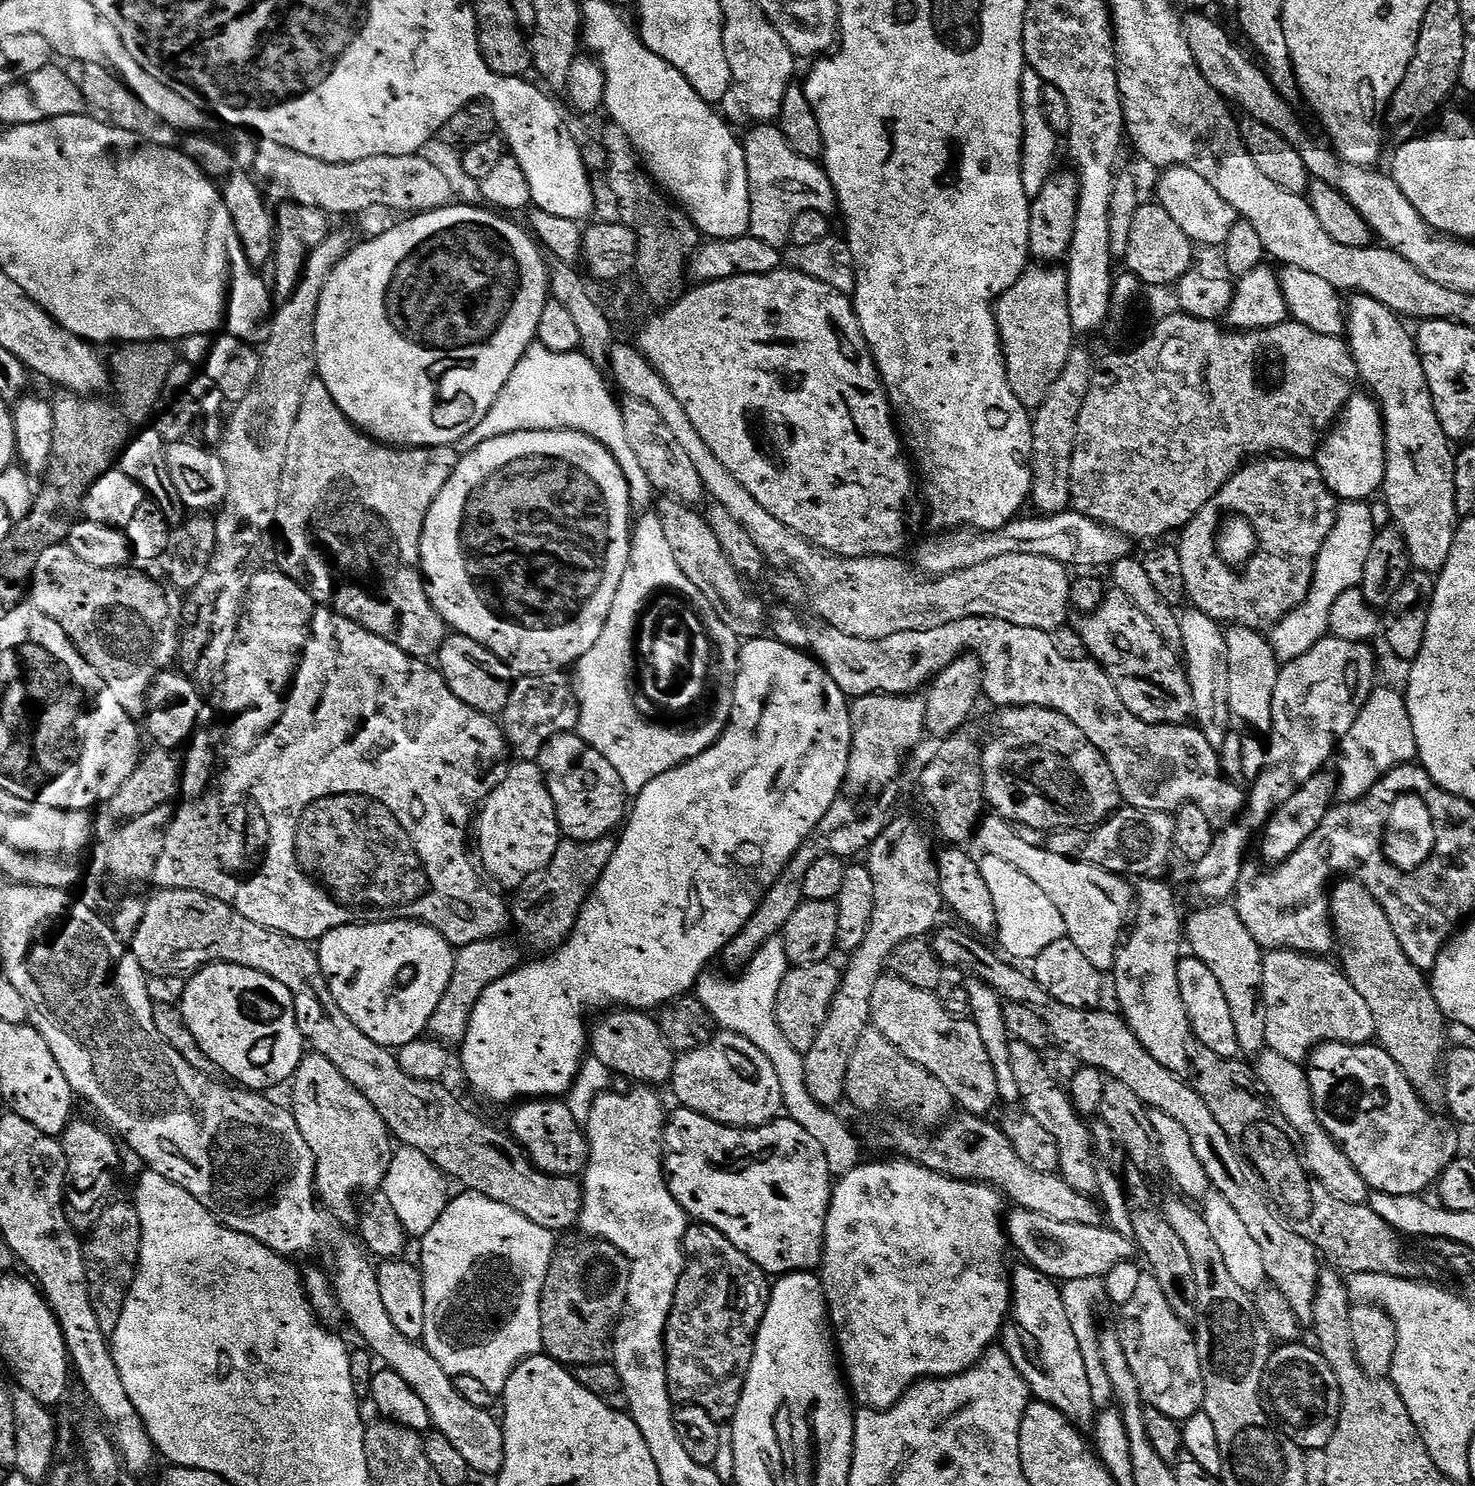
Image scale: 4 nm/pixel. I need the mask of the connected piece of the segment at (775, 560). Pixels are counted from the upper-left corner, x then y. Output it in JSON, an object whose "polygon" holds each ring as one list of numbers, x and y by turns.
{"polygon":[[617,343,609,352,607,363,612,364,611,379,624,391,625,397,633,396,658,410,662,422,666,422,667,428,673,432,674,438,678,438,678,446,686,450,694,470,698,470,698,478,702,478,705,493,717,501,719,507,728,511,742,526,746,526,746,534,754,538,754,546,762,550,765,561,772,564,776,570,791,570,799,576,804,583,807,599,812,600,812,606,816,610,815,615,825,620,834,630,842,630,842,634,850,634,854,638,870,638,881,640,890,638,890,634,902,634,903,632,921,632,922,630,934,630,938,626,946,626,946,622,958,622,962,618,974,618,975,616,989,616,990,618,1002,618,1002,622,1014,622,1014,626,1030,626,1030,630,1042,630,1043,632,1059,633,1058,630,1068,620,1068,612,1072,608,1070,602,1070,586,1073,577,1069,569,1062,562,1054,562,1054,558,1042,558,1038,554,1002,554,1002,558,990,558,990,562,982,562,982,566,970,566,966,570,958,570,954,574,945,576,934,576,925,578,919,571,914,570,911,563,903,564,896,556,867,556,866,558,846,558,845,556,833,556,831,552,823,552,821,548,815,548,806,538,802,538,790,526,778,522,766,506,762,506,722,466,722,461,714,455,714,450,706,446,702,434,694,430,694,422,682,410,682,402,674,398,674,390,666,386,666,382,654,370,654,366,641,353,639,347,628,344]]}

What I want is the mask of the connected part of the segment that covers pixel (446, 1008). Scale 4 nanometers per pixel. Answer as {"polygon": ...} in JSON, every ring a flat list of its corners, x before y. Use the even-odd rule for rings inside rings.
{"polygon":[[497,938,470,942,465,948,456,952,456,968,452,972,452,981,442,1002,438,1002,438,1010,434,1010,426,1029,427,1035,433,1041,444,1046,463,1044,472,1011,478,998,482,998,486,986,498,982,498,978,502,978,507,972,513,972,515,968,521,967,522,959,520,960,519,950,506,941,507,939]]}

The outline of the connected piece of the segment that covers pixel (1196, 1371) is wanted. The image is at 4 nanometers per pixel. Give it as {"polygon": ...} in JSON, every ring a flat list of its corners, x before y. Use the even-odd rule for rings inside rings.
{"polygon":[[1141,1274,1138,1290,1119,1309,1120,1317,1114,1330,1122,1342,1122,1350,1134,1370,1138,1390,1145,1405,1174,1418,1177,1422,1188,1420,1204,1407,1204,1383,1202,1382,1202,1362,1198,1362,1198,1346,1189,1321,1174,1314,1158,1278,1151,1274]]}

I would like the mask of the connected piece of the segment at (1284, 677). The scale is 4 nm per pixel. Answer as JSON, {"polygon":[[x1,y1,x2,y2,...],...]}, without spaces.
{"polygon":[[1331,634,1324,637,1298,658,1287,661,1278,674,1278,686,1274,686,1274,718,1270,739,1267,741,1268,753,1266,766,1262,766,1262,774,1251,781,1246,792,1246,807,1235,822,1225,824,1217,831,1214,846,1191,869,1192,880,1196,883,1196,892,1204,902,1228,902,1236,895,1238,878,1242,878,1242,870,1249,859,1248,847,1253,847,1252,832,1259,833,1269,818,1282,806,1282,802,1295,794,1299,788,1306,786,1310,778,1329,766,1328,759,1337,755,1340,741,1350,734,1350,726,1354,726,1369,700,1373,699,1376,681,1376,656,1372,653,1373,645,1368,642,1346,642,1346,638,1338,638]]}

